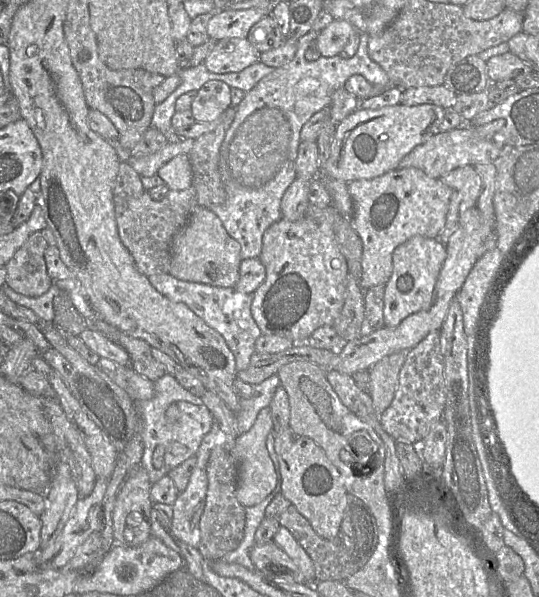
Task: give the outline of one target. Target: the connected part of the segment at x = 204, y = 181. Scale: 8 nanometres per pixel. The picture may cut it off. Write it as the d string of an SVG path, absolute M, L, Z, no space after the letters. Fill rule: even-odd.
M231 105L220 118L220 123L212 132L206 133L194 141L189 153L192 166L193 183L197 204L209 208L223 204L226 191L219 172L219 153L226 131L230 127L236 112Z

